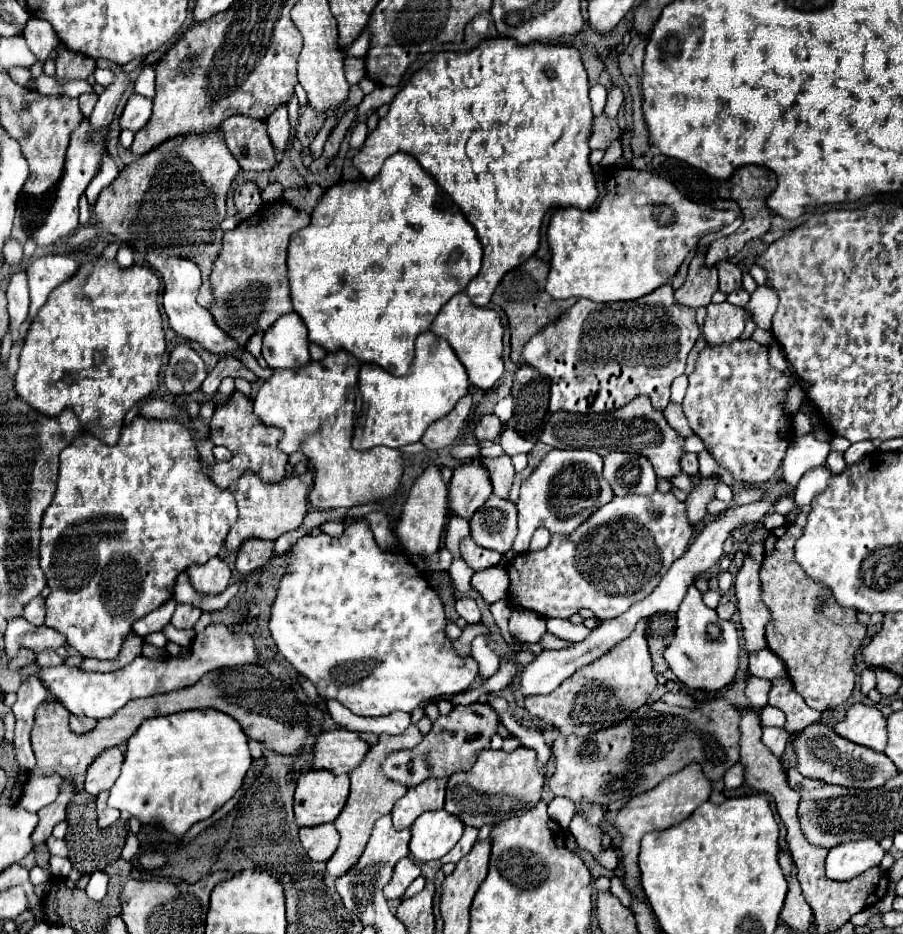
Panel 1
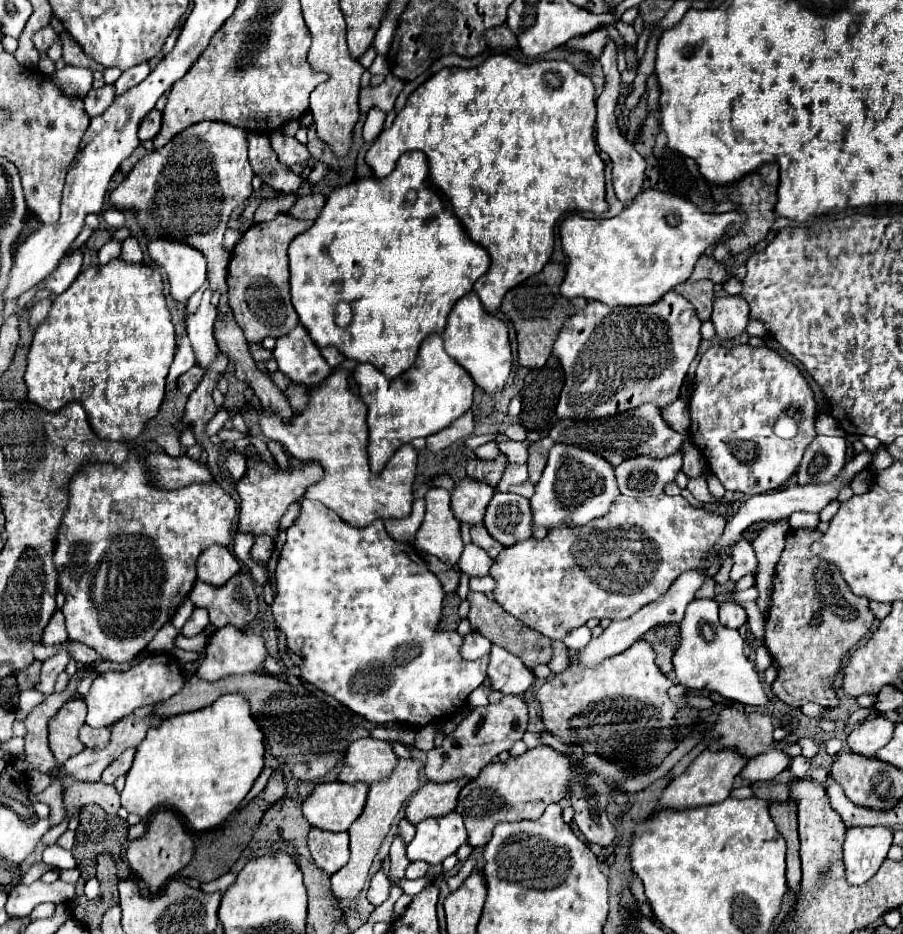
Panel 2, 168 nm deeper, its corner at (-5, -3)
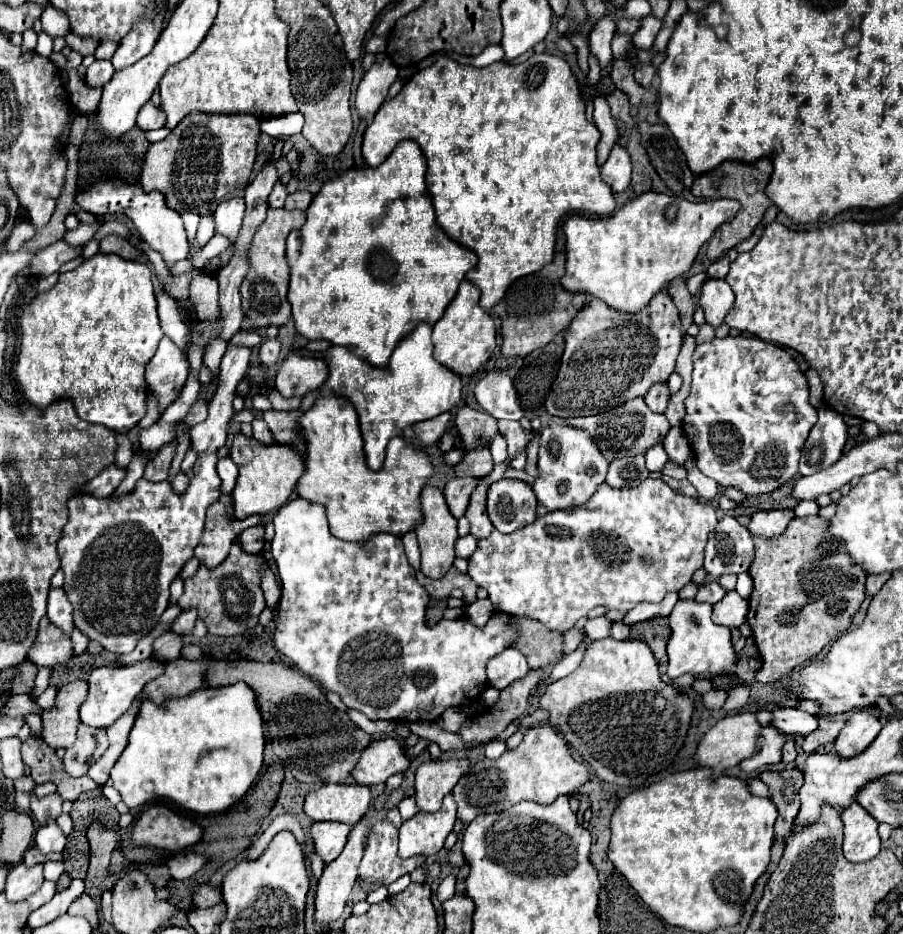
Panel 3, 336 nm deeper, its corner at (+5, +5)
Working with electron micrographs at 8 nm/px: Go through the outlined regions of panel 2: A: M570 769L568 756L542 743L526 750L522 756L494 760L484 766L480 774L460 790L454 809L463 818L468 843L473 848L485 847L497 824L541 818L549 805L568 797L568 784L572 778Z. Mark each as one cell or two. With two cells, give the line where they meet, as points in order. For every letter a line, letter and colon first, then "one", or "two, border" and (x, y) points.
A: one

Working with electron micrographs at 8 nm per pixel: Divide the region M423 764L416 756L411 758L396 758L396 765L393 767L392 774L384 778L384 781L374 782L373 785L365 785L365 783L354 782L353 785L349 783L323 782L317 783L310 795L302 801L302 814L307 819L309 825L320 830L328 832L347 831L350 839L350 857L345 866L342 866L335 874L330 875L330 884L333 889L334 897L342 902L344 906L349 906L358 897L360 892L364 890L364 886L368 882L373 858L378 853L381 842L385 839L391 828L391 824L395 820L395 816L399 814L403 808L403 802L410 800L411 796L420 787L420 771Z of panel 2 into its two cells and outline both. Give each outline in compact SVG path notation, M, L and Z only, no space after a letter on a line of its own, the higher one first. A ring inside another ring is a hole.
M416 756L411 758L396 758L396 765L393 767L392 774L384 778L384 781L374 782L369 785L366 796L365 807L360 817L352 823L346 831L350 839L350 857L345 866L342 866L335 874L330 875L330 884L333 889L334 897L342 902L344 906L349 906L364 890L368 882L373 858L378 853L381 842L385 839L395 820L403 808L403 802L410 800L411 796L420 787L420 771L423 764Z
M323 782L317 783L310 795L302 801L302 814L309 825L328 832L346 831L360 817L365 807L369 785L365 783Z

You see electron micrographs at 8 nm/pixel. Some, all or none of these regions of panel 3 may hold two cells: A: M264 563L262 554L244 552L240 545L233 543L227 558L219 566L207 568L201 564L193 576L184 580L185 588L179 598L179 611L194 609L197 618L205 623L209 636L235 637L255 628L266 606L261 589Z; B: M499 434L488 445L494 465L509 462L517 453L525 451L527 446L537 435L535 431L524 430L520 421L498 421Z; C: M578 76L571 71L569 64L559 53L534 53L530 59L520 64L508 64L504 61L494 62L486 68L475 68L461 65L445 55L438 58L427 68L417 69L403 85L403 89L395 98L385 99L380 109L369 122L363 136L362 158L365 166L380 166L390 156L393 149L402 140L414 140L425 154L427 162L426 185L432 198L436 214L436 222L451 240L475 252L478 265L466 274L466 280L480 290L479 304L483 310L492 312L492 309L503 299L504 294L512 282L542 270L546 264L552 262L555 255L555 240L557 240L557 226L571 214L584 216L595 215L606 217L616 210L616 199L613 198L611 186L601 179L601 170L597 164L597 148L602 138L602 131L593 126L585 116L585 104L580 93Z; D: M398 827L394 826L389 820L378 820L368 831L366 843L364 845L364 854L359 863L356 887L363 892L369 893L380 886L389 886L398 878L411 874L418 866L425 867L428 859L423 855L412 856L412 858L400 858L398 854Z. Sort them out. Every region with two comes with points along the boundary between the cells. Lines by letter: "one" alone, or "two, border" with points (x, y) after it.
A: one
B: two, border (499, 432), (506, 441), (507, 456), (509, 458)
C: one
D: one

